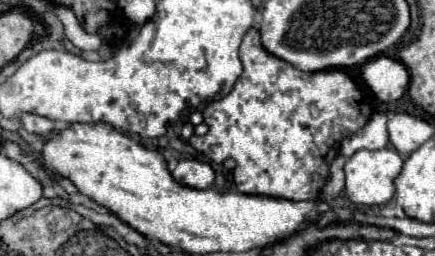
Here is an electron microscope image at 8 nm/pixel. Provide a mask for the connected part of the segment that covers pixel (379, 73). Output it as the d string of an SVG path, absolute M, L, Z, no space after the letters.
M385 55L365 63L361 77L381 101L397 101L409 85L407 67L401 61Z

